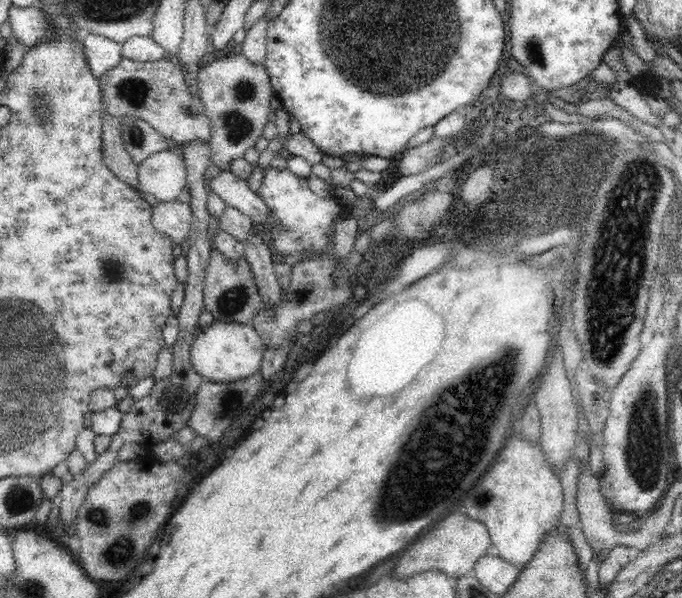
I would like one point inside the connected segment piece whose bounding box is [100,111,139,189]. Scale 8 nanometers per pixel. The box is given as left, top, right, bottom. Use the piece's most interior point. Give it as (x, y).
(114, 156)

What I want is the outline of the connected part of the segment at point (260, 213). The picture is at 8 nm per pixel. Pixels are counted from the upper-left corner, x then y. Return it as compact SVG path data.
M229 170L222 171L216 178L211 178L207 182L207 189L220 197L226 206L247 214L256 226L268 222L268 207L264 206L261 197L248 189L246 182Z

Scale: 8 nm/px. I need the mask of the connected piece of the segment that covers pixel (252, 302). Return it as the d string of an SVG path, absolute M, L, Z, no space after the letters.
M218 250L212 251L210 264L206 270L202 301L204 301L204 312L212 316L214 324L251 325L253 317L261 310L263 302L246 258L242 258L238 266L231 266Z

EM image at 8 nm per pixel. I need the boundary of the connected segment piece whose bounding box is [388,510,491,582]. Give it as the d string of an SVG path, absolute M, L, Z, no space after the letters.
M449 512L446 516L432 525L414 544L400 556L394 572L390 572L392 579L403 581L421 572L438 571L444 573L452 582L472 572L478 559L491 552L490 535L484 524L470 519L460 512Z

